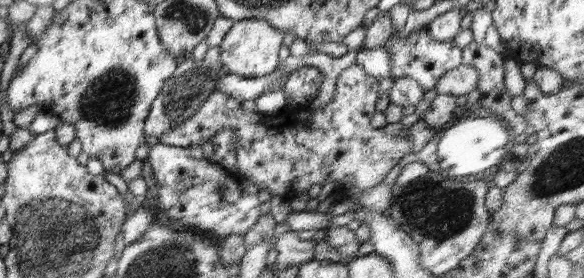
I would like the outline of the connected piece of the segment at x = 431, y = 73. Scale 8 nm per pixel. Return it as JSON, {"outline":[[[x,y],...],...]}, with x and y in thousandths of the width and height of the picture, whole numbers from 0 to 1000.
{"outline":[[[733,97],[714,104],[693,140],[680,144],[664,187],[671,212],[668,295],[685,277],[702,277],[717,299],[726,331],[745,320],[753,277],[791,230],[791,176],[769,151],[745,147],[735,122]]]}

